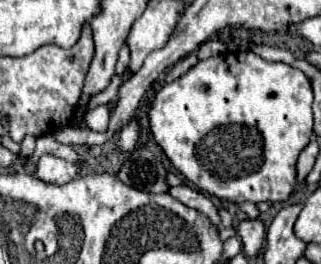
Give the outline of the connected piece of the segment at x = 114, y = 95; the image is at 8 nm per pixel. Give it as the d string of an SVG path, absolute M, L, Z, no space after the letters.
M127 73L125 77L113 77L113 81L111 81L111 85L105 89L105 91L101 91L99 95L95 95L93 99L91 99L91 103L89 103L89 107L87 109L95 109L97 105L105 105L105 103L115 103L117 99L119 99L119 87L127 81L131 77L131 73Z

